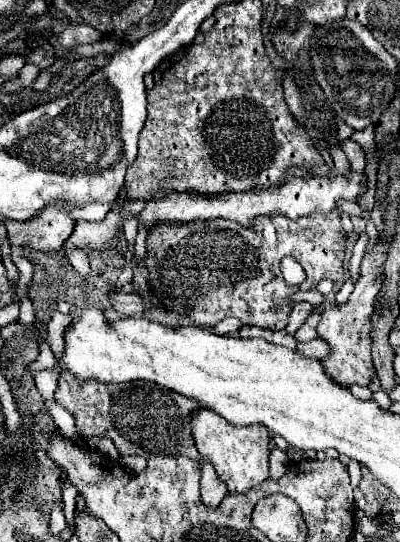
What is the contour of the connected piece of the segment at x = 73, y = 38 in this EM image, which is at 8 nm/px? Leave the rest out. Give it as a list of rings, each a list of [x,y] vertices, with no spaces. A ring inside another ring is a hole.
[[[68,24],[60,34],[58,34],[58,44],[64,48],[76,48],[80,44],[94,44],[100,40],[102,34],[94,30],[92,26],[86,24]]]

